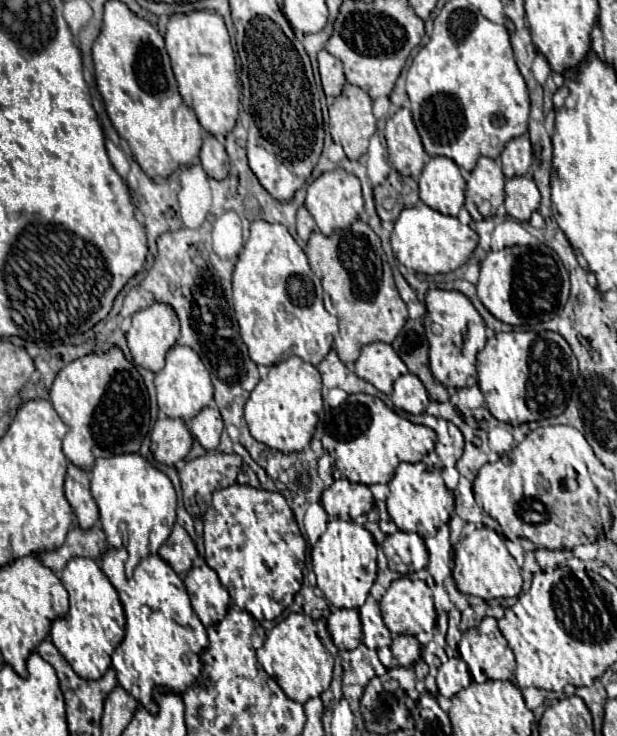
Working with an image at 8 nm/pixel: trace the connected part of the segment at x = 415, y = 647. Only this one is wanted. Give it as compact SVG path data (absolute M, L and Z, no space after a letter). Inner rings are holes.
M399 635L391 643L393 657L401 667L409 667L421 659L421 643L411 635Z

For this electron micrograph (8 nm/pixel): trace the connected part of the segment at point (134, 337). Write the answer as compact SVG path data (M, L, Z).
M153 303L151 307L137 311L127 333L127 345L135 363L153 373L163 369L167 351L177 339L179 319L175 319L175 311L165 303Z

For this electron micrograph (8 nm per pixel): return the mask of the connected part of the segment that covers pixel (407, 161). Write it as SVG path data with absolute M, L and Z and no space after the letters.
M399 109L391 119L387 119L385 139L391 165L399 171L399 175L417 179L429 157L423 149L409 109Z

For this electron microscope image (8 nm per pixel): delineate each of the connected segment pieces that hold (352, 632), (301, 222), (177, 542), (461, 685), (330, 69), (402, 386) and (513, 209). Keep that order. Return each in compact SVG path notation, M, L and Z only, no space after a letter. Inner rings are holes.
M337 609L327 619L327 631L337 649L355 649L361 643L361 619L355 609Z
M301 207L299 213L297 213L297 233L299 233L299 237L307 243L307 241L309 241L309 235L311 235L315 229L317 229L317 225L315 225L315 221L311 219L309 211L307 211L305 207Z
M175 525L171 537L159 549L159 557L167 565L171 565L171 569L179 577L185 577L185 573L191 569L193 559L197 557L197 549L195 549L195 543L191 541L191 537L187 535L187 531L181 525Z
M449 659L447 663L443 663L439 667L439 673L437 673L439 695L451 699L461 689L465 689L469 683L471 683L471 675L469 675L469 667L463 659Z
M321 51L317 59L319 59L319 73L321 73L321 83L323 83L325 95L339 97L343 91L343 85L347 83L345 75L343 75L343 65L339 63L339 59L329 55L327 51Z
M407 373L395 381L391 401L397 409L403 409L411 415L419 415L427 409L429 395L427 395L427 389L423 387L423 383L419 381L419 377Z
M529 175L505 181L505 209L509 217L529 221L531 213L539 209L539 201L539 189Z

